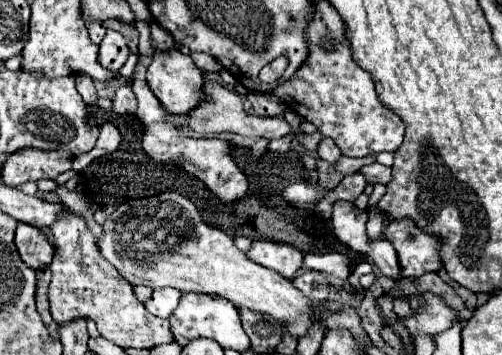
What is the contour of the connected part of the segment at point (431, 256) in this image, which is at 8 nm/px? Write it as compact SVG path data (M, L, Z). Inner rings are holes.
M410 219L390 223L384 229L382 239L392 241L392 247L396 249L400 261L401 277L404 279L420 277L442 267L438 255L438 239L420 231Z

